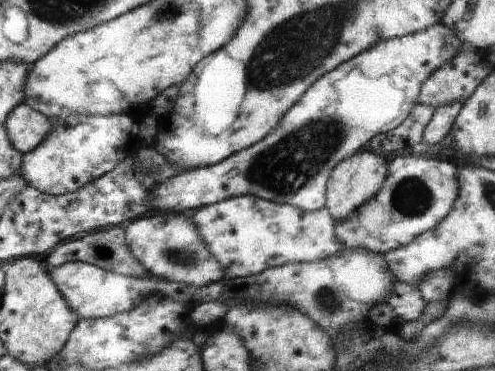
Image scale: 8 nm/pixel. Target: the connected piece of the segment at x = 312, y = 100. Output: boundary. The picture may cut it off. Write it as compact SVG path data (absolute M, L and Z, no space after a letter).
M442 21L421 32L379 41L370 49L319 77L262 141L223 159L220 163L198 166L159 183L157 188L149 193L149 202L153 203L156 213L178 213L188 209L197 210L202 206L248 194L279 204L290 204L302 212L315 212L325 206L327 181L336 165L359 151L362 145L368 148L370 139L375 135L388 133L398 127L418 103L421 85L437 69L452 61L462 47L476 51L463 45L456 37L456 32Z

